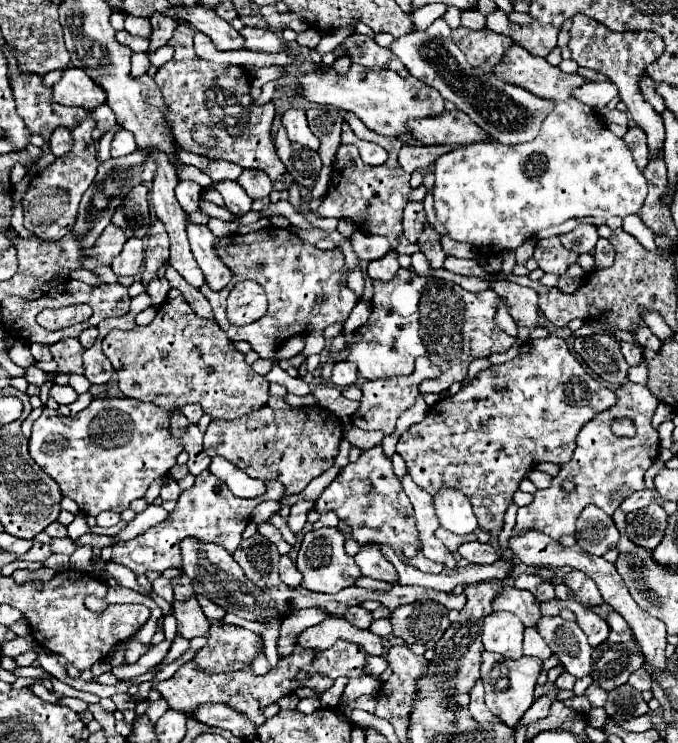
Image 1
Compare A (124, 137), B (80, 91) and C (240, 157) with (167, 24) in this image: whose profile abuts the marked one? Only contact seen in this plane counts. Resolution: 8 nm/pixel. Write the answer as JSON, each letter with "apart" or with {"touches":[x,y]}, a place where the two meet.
{"A":"apart","B":"apart","C":{"touches":[173,32]}}

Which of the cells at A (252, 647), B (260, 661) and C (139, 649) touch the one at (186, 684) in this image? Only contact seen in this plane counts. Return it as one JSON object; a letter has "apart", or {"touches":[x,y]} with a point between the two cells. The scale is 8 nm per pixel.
{"A":{"touches":[217,673]},"B":{"touches":[257,673]},"C":"apart"}

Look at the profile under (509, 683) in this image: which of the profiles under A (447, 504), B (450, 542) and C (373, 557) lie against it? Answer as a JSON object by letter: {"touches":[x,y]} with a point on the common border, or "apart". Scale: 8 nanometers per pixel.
{"A":"apart","B":"apart","C":"apart"}

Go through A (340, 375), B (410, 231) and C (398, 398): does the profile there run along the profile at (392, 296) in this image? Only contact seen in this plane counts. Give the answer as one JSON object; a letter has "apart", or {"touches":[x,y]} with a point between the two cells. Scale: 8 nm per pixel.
{"A":{"touches":[354,364]},"B":"apart","C":{"touches":[413,371]}}

